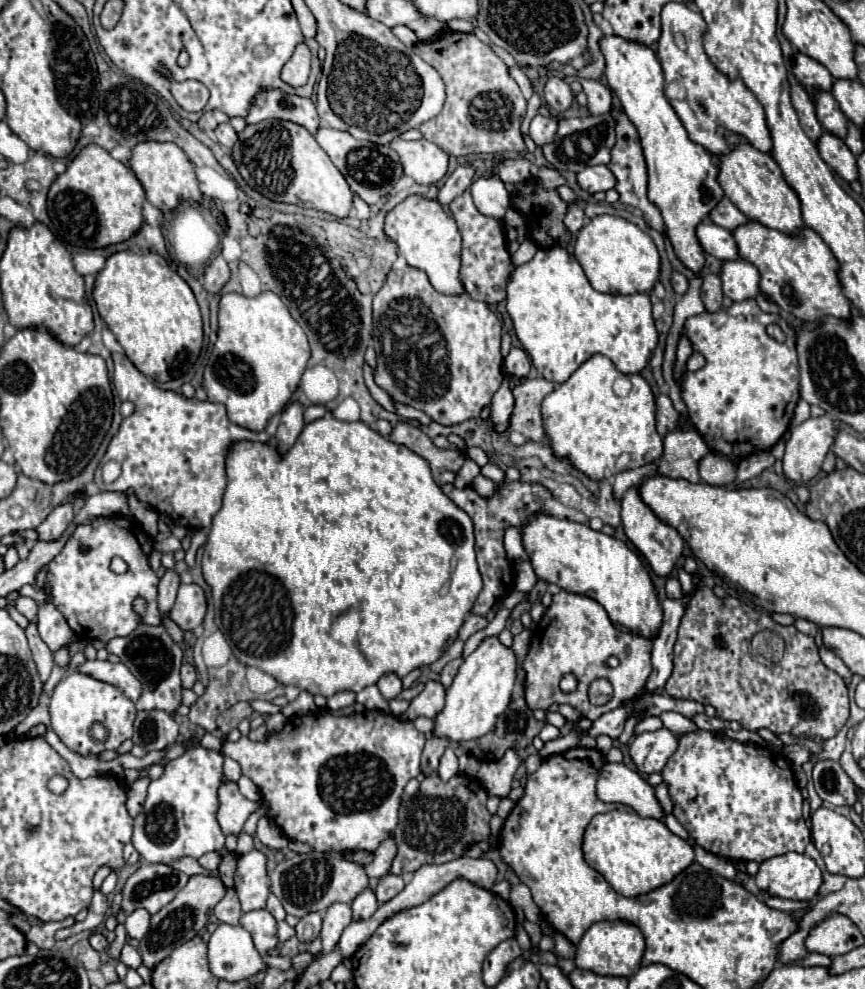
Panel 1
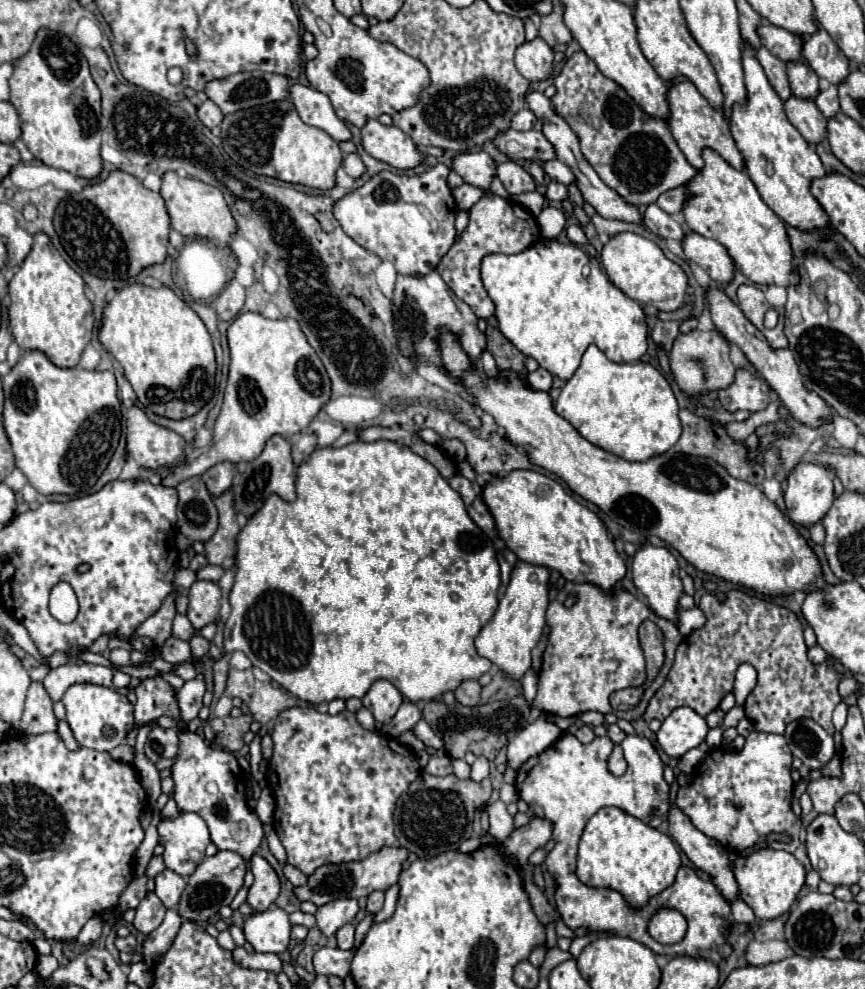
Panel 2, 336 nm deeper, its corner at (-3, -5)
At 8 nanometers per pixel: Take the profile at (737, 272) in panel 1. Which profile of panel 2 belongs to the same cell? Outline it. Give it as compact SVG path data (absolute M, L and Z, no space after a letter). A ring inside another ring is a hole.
M685 232L685 240L681 244L685 258L699 264L715 284L727 284L733 280L735 264L717 240L709 240L697 232Z

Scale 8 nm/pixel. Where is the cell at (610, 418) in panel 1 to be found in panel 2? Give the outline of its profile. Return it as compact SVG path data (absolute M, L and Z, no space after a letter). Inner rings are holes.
M595 344L585 350L581 366L563 386L555 402L555 412L571 422L573 428L591 444L613 452L615 456L621 456L625 460L647 460L655 454L663 454L681 436L681 420L677 416L679 406L669 382L661 376L661 372L657 372L649 362L611 362Z

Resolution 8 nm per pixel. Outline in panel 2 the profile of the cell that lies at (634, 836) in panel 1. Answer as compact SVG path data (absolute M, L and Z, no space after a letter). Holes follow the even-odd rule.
M601 808L583 830L575 874L585 886L617 890L629 906L643 908L649 898L673 884L679 866L681 856L671 836L647 826L621 808Z

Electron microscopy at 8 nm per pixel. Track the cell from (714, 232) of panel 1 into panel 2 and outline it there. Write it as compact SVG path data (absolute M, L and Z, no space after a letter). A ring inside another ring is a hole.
M649 204L645 208L643 224L647 230L659 234L661 238L675 238L681 242L685 236L685 230L667 212L663 212L657 204Z

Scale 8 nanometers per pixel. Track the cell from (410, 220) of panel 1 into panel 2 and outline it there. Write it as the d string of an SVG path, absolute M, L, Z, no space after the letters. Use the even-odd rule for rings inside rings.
M437 164L423 174L391 174L381 170L363 186L333 204L333 216L359 246L395 264L399 274L423 276L437 268L455 242L457 206L447 186L449 168Z

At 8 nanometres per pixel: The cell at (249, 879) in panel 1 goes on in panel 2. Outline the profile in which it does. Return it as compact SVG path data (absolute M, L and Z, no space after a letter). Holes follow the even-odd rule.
M255 854L249 862L251 866L251 872L255 876L255 882L253 886L249 888L249 896L247 896L247 902L257 910L257 912L263 912L267 910L279 896L279 878L275 874L275 870L269 866L269 862Z

